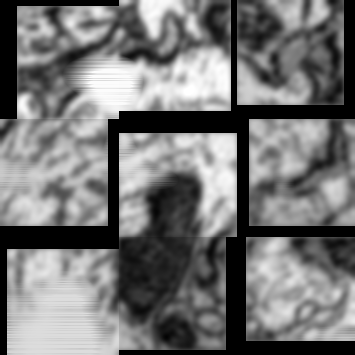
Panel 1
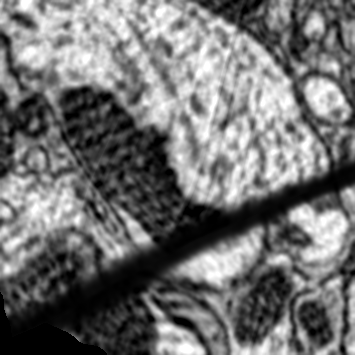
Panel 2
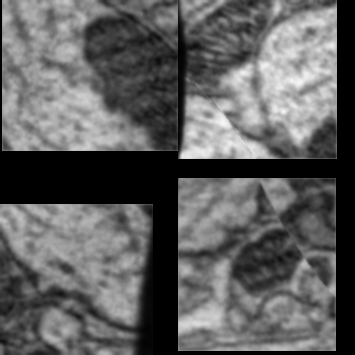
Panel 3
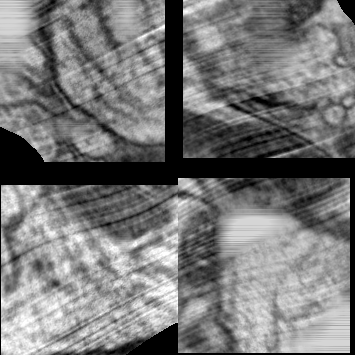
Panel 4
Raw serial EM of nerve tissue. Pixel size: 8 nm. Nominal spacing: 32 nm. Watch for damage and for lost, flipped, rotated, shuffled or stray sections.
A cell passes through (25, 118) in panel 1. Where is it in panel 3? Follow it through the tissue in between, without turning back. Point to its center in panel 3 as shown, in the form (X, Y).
(61, 330)

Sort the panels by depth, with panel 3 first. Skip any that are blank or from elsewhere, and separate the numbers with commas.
3, 2, 1, 4

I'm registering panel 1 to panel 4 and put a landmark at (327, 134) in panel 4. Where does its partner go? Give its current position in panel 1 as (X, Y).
(189, 307)

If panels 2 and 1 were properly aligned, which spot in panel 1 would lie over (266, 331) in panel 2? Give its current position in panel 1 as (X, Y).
(250, 1)

